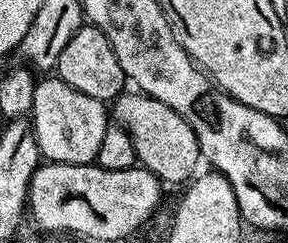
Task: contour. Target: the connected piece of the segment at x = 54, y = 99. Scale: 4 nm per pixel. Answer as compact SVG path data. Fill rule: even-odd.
M57 75L36 80L33 107L29 114L31 131L39 148L40 158L61 165L90 165L101 151L101 139L109 128L109 109L93 95L84 95L77 87L69 87Z

